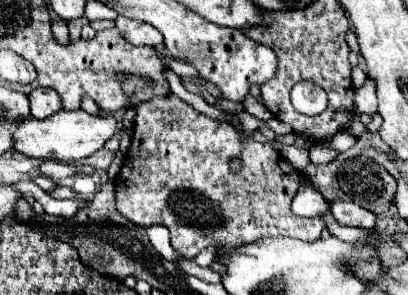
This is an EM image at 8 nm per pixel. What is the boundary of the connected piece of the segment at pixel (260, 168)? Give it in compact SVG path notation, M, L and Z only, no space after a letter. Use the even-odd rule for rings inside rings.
M168 95L154 97L138 105L128 159L116 179L116 207L136 225L148 227L160 223L168 227L172 247L186 257L196 257L214 241L220 243L222 251L230 251L260 237L294 237L302 241L316 241L324 229L322 219L300 219L290 209L298 185L300 173L290 167L290 163L272 147L254 139L246 139L242 143L232 123L202 115L180 97ZM232 159L242 161L242 169L238 173L230 169Z

